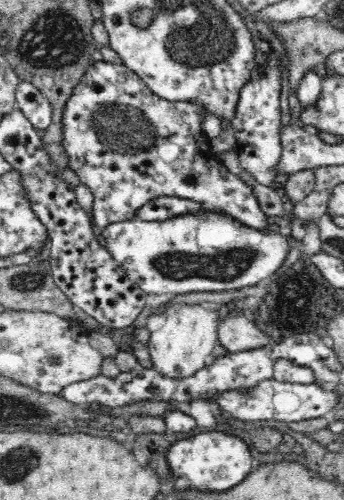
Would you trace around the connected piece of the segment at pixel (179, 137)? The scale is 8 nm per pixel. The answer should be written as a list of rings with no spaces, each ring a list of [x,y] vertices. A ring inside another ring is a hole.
[[[92,61],[91,64],[85,69],[84,76],[82,80],[76,85],[73,90],[72,95],[68,98],[65,103],[65,108],[62,112],[61,124],[63,125],[62,133],[62,148],[66,150],[66,156],[68,157],[67,165],[70,167],[80,179],[80,183],[87,185],[93,195],[93,207],[91,213],[91,221],[94,221],[94,225],[98,229],[104,229],[108,225],[112,225],[116,221],[128,221],[136,218],[137,209],[140,209],[142,205],[146,205],[148,201],[152,201],[157,197],[179,197],[180,199],[187,199],[192,201],[197,201],[198,203],[204,204],[206,210],[216,210],[217,212],[224,212],[235,220],[242,222],[243,224],[249,225],[254,229],[264,230],[270,233],[268,224],[269,217],[264,210],[260,208],[260,202],[252,190],[250,184],[246,184],[242,178],[236,176],[236,174],[230,172],[228,168],[224,167],[221,163],[220,158],[212,153],[211,145],[212,140],[204,133],[202,129],[202,115],[201,113],[206,113],[206,108],[201,107],[196,104],[196,102],[190,102],[188,104],[181,101],[168,101],[162,99],[159,95],[156,95],[152,90],[150,90],[146,83],[138,76],[134,71],[128,69],[123,63],[107,62],[102,61]]]

